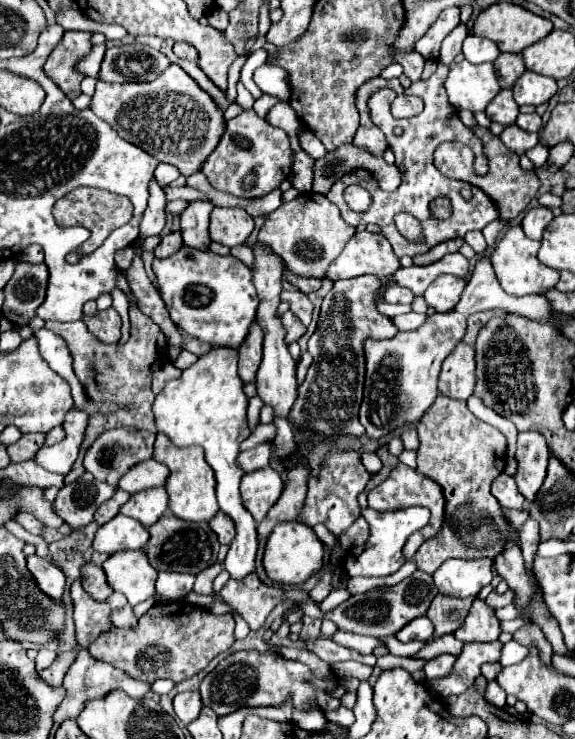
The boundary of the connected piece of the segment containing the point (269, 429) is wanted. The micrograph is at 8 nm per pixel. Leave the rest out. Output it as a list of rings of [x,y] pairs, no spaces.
[[[273,423],[260,424],[260,426],[258,426],[256,430],[252,430],[252,434],[242,442],[240,450],[244,452],[244,450],[250,450],[250,448],[256,448],[256,446],[262,444],[262,442],[274,440],[274,436],[276,436],[276,426],[274,426]]]

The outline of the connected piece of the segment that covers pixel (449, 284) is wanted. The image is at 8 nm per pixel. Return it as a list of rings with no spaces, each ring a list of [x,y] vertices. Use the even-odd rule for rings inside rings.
[[[440,276],[426,288],[426,292],[424,292],[426,304],[430,308],[434,308],[436,312],[450,312],[458,304],[464,286],[466,286],[466,282],[460,278]]]

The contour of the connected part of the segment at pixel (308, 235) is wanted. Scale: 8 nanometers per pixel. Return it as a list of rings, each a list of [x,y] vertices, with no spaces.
[[[306,192],[266,216],[264,226],[258,232],[258,240],[270,246],[292,272],[300,276],[326,278],[328,266],[342,252],[352,234],[356,234],[356,228],[342,218],[336,204],[322,194]]]

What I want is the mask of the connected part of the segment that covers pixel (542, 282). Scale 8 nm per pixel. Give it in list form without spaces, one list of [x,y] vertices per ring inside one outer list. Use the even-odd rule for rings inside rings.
[[[512,226],[504,238],[498,242],[490,262],[492,262],[492,268],[496,272],[496,278],[502,286],[504,292],[512,294],[512,296],[524,296],[524,294],[544,294],[546,290],[554,288],[556,282],[558,282],[558,270],[552,270],[548,266],[544,266],[536,254],[538,254],[538,248],[540,248],[540,242],[536,240],[530,240],[526,238],[526,234],[522,232],[522,226]]]

